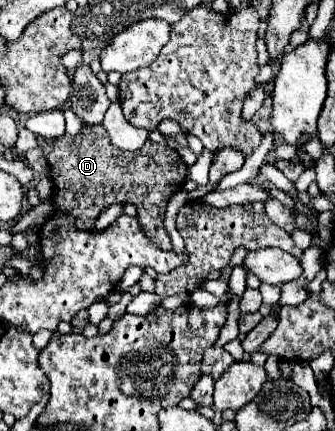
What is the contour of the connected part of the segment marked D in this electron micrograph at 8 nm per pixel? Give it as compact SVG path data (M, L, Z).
M102 125L84 127L78 135L62 135L58 139L38 137L40 149L50 167L50 179L54 183L52 205L56 211L70 213L76 219L76 227L90 231L100 211L114 203L134 203L138 219L148 237L162 249L170 249L170 237L162 225L168 199L184 187L188 167L180 155L168 145L146 141L138 151L122 151L110 143Z

